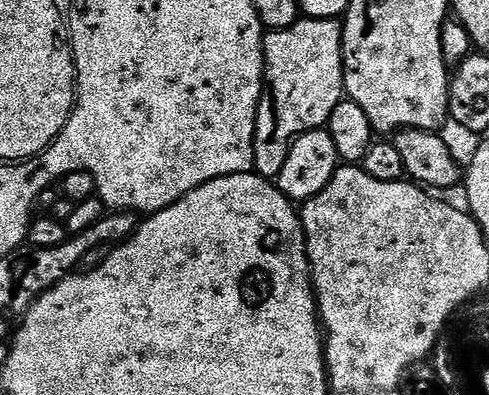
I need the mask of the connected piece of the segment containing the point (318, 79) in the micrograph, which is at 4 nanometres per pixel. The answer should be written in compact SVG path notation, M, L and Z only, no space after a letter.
M303 16L289 28L264 33L263 64L269 97L264 96L260 100L259 115L255 121L254 173L268 180L275 180L278 179L281 168L285 165L285 160L289 156L289 148L295 143L295 139L310 130L326 127L333 108L337 108L337 104L344 101L342 25L334 18Z

